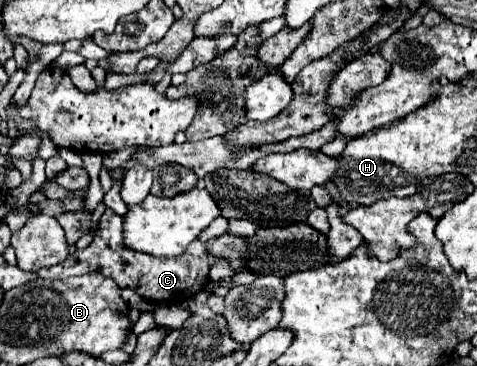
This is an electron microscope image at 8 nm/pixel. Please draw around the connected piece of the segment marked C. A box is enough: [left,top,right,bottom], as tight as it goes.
[38,209,252,305]

